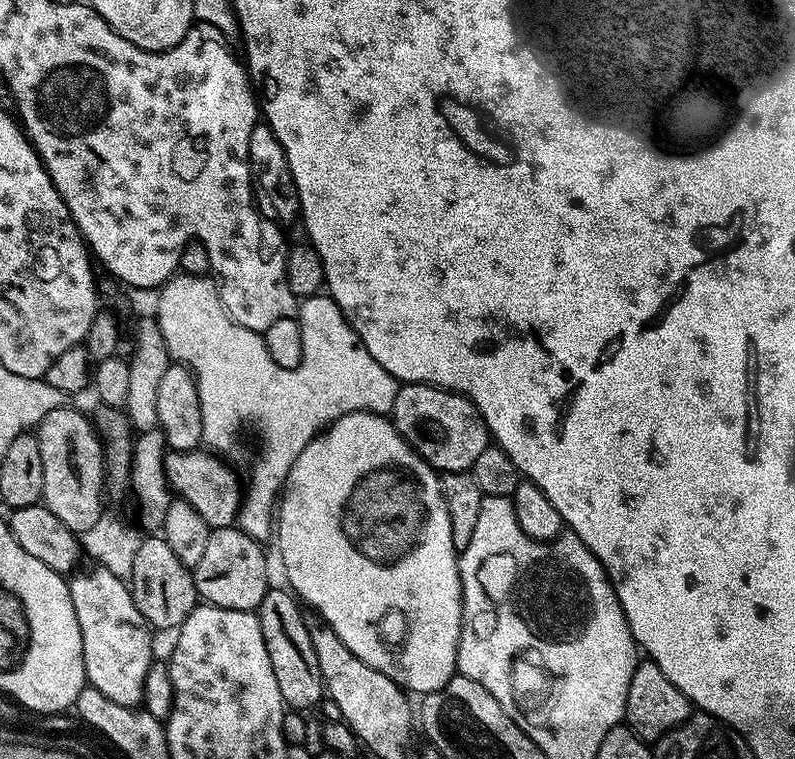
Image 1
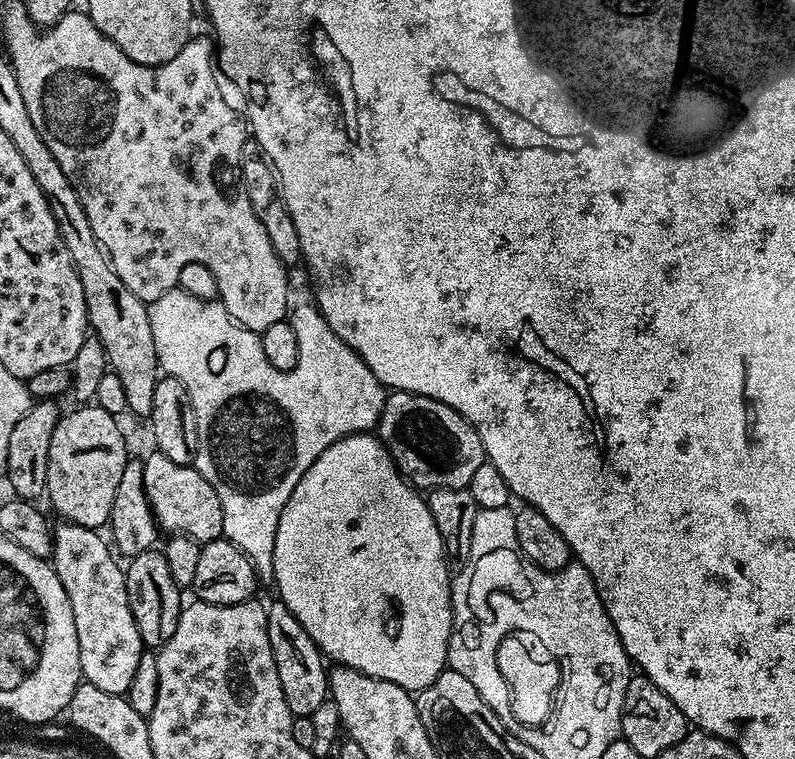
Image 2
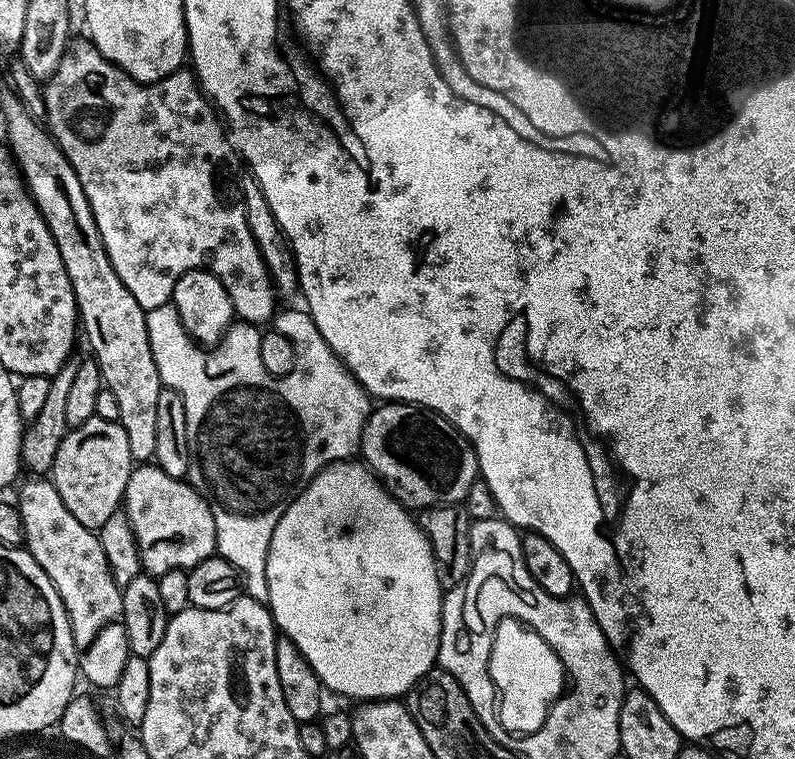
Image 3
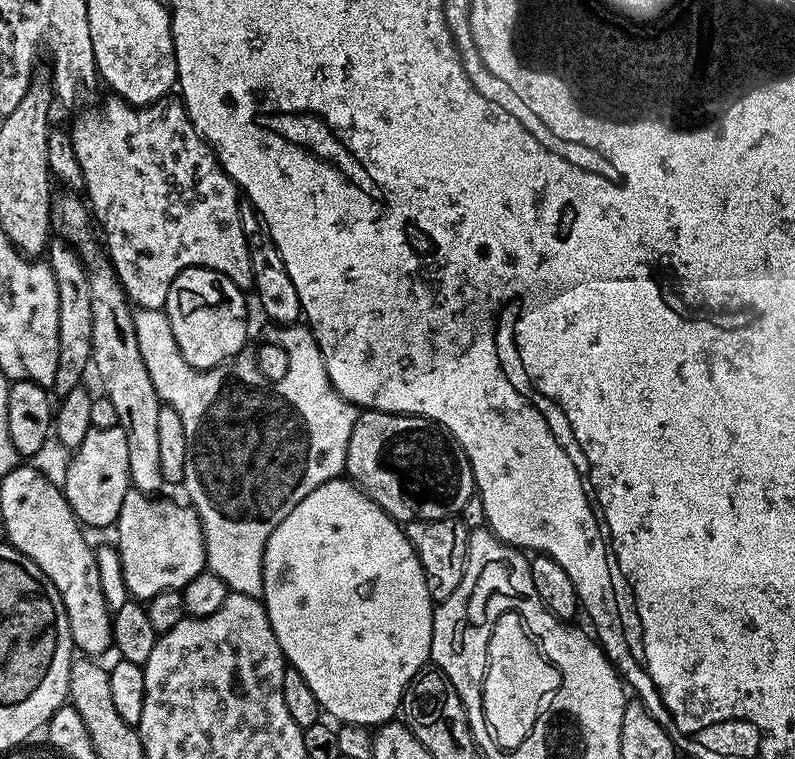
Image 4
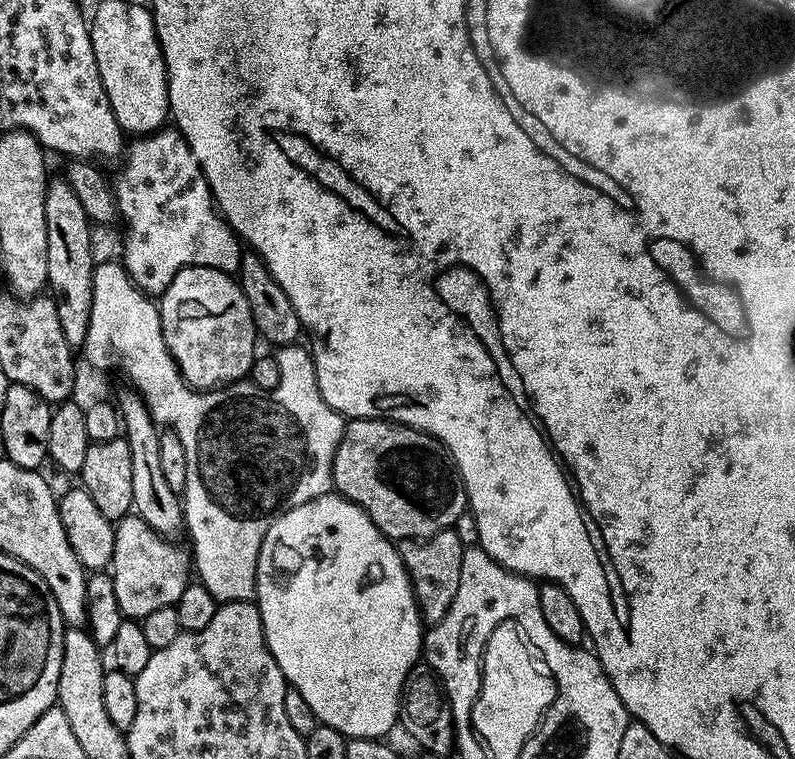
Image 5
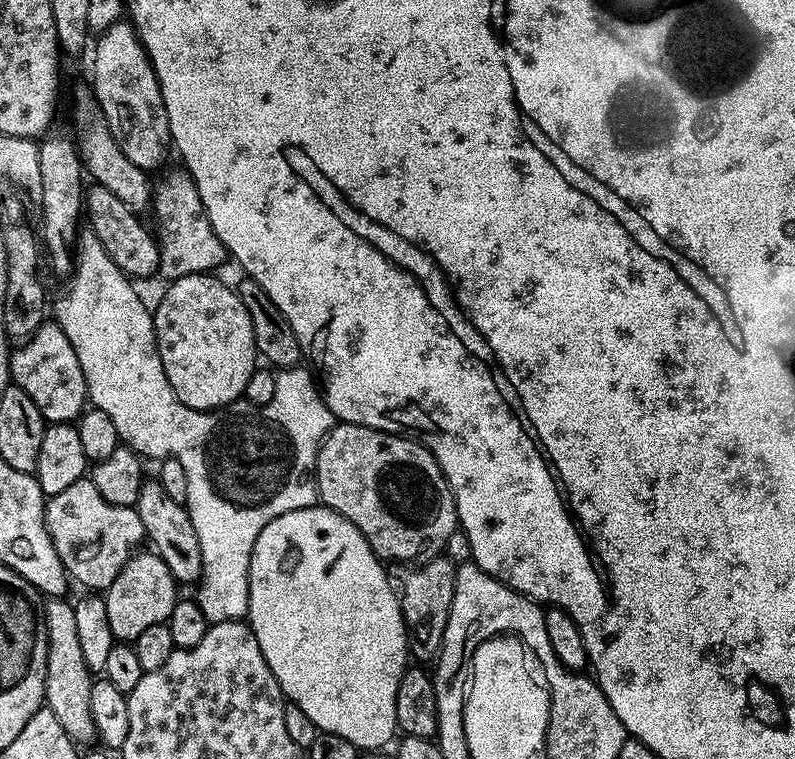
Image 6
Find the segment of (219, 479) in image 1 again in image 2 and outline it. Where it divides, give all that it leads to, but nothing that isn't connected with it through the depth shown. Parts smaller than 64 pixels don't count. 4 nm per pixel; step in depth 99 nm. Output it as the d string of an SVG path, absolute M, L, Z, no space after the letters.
M152 450L149 456L143 457L144 461L144 481L146 482L146 498L150 502L152 512L156 516L156 523L161 529L165 528L165 533L178 536L189 536L191 540L197 542L207 542L209 540L219 540L224 535L222 526L222 506L218 502L218 494L202 474L192 464L176 464L171 458L166 458L166 454Z

